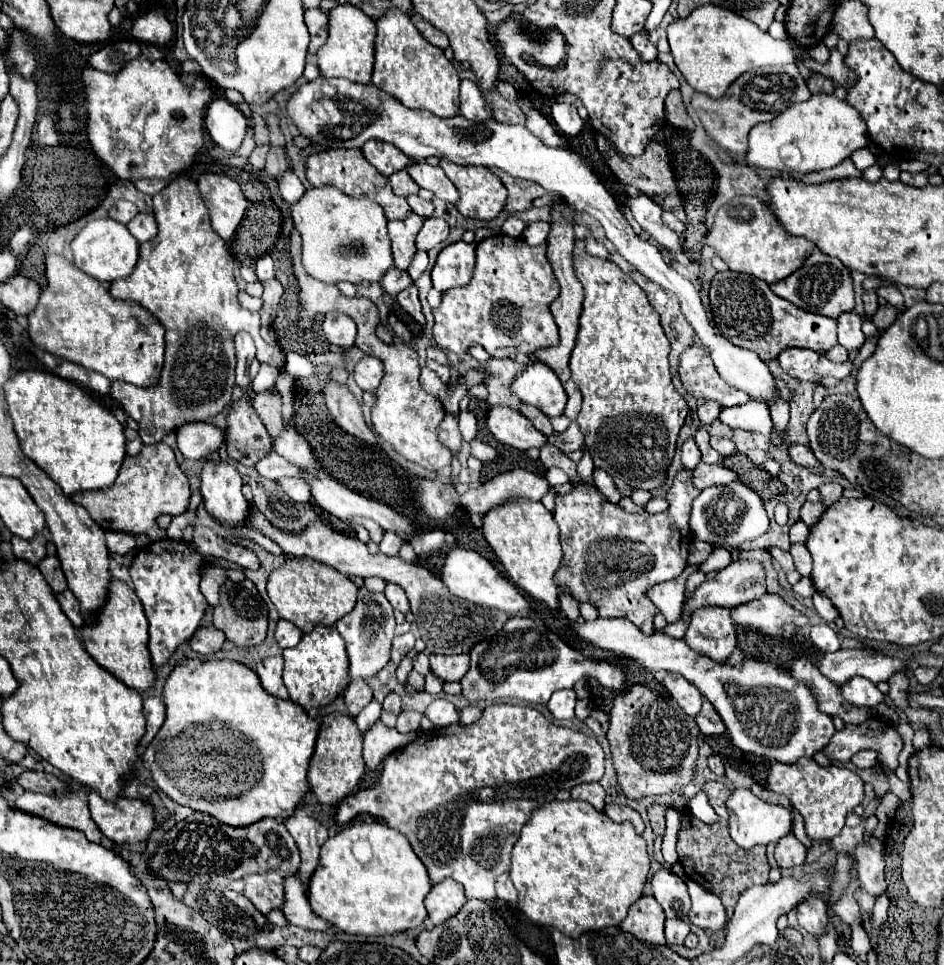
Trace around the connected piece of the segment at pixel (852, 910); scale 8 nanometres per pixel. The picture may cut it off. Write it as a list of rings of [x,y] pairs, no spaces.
[[[852,872],[852,884],[848,886],[848,890],[844,892],[844,896],[842,896],[842,900],[838,900],[836,904],[832,904],[834,906],[834,910],[836,910],[836,916],[842,920],[842,922],[846,922],[846,924],[860,924],[860,910],[858,910],[858,904],[856,904],[856,900],[854,900],[854,890],[860,886],[860,882],[858,882],[858,878],[856,878],[856,872]]]

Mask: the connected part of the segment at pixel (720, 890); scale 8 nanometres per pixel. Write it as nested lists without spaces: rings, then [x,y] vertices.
[[[706,782],[702,786],[702,790],[708,794],[710,806],[714,808],[714,812],[718,814],[718,822],[714,826],[704,824],[702,820],[698,820],[696,816],[692,816],[692,812],[688,810],[688,798],[686,796],[678,796],[674,800],[674,804],[670,808],[674,808],[676,812],[680,812],[682,822],[680,822],[680,832],[678,832],[678,860],[686,872],[686,876],[698,884],[702,884],[706,890],[714,892],[722,904],[726,906],[728,916],[732,916],[736,900],[740,896],[740,892],[752,884],[768,884],[768,872],[770,872],[770,864],[766,860],[766,846],[756,846],[750,850],[742,850],[738,848],[738,844],[734,844],[734,840],[730,840],[728,836],[728,812],[726,812],[726,798],[730,796],[730,788],[722,782]]]

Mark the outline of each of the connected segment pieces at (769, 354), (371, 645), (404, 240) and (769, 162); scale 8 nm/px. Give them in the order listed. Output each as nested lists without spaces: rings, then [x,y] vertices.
[[[732,270],[718,272],[710,284],[710,310],[712,320],[734,346],[752,350],[760,360],[768,362],[778,358],[786,348],[810,348],[816,352],[826,352],[836,346],[836,320],[804,312],[798,306],[776,296],[770,286],[758,278],[738,274]]]
[[[364,586],[358,590],[356,608],[336,624],[340,636],[346,642],[350,658],[350,678],[376,676],[382,666],[390,660],[390,648],[394,638],[394,608],[382,592],[368,592]]]
[[[410,214],[406,220],[392,220],[388,222],[388,234],[392,238],[392,254],[394,254],[394,266],[400,270],[406,270],[414,252],[416,252],[416,234],[422,228],[424,218],[418,214]]]
[[[816,94],[802,104],[794,104],[772,122],[756,124],[750,130],[746,160],[756,168],[808,174],[840,164],[842,160],[850,158],[852,152],[866,148],[868,142],[870,136],[866,132],[866,122],[856,108],[846,104],[846,100],[838,100],[836,96]]]

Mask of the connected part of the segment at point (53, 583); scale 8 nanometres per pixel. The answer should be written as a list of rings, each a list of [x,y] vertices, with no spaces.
[[[52,554],[52,556],[46,556],[40,564],[38,564],[42,576],[46,578],[46,582],[50,584],[50,588],[54,592],[62,592],[66,588],[66,580],[64,580],[64,574],[62,574],[62,568],[60,568],[60,560]]]

